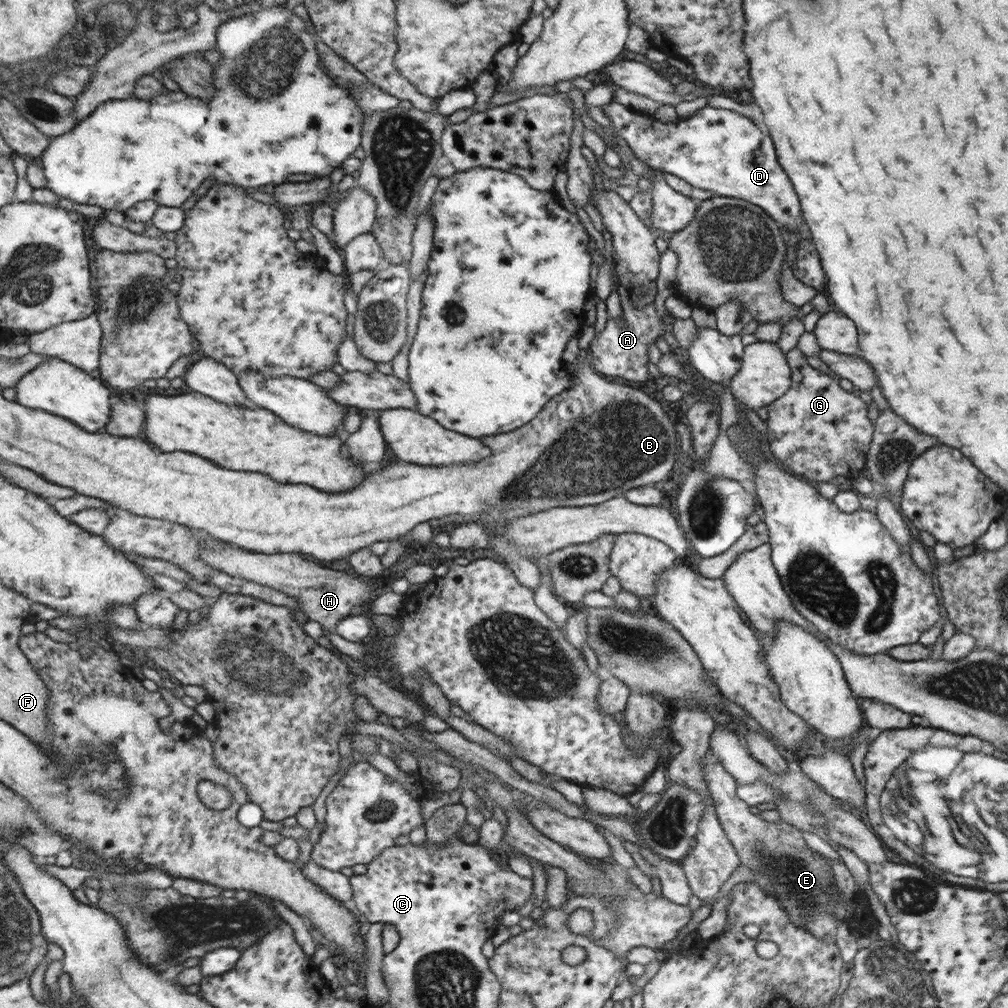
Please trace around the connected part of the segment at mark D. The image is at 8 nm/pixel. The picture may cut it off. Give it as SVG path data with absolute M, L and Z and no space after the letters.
M618 102L601 103L602 110L612 120L619 136L626 140L628 148L647 168L656 172L667 172L682 178L696 188L710 190L718 197L740 198L760 205L769 214L775 216L787 232L794 232L802 224L802 202L794 190L791 178L784 172L778 162L773 140L762 126L754 124L739 112L710 106L697 110L691 117L672 122L660 122L653 116L638 113Z

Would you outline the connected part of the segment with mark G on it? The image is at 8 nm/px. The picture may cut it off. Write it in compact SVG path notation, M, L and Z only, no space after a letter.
M796 347L788 351L788 360L791 364L791 388L766 407L769 417L763 433L770 452L778 462L811 482L857 475L866 466L866 454L874 430L864 400L842 390L828 374L812 368Z

